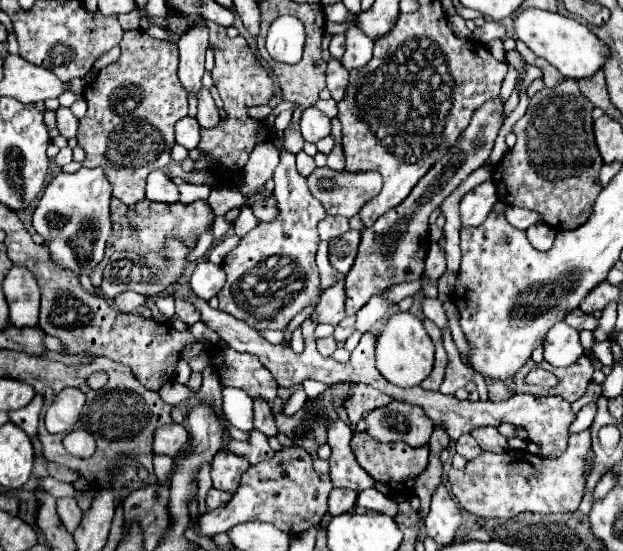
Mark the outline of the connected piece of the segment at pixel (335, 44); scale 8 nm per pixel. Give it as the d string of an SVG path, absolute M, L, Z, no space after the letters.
M336 34L336 36L332 36L332 40L330 40L330 56L332 58L336 58L336 60L340 60L340 56L344 54L344 36L342 34Z

